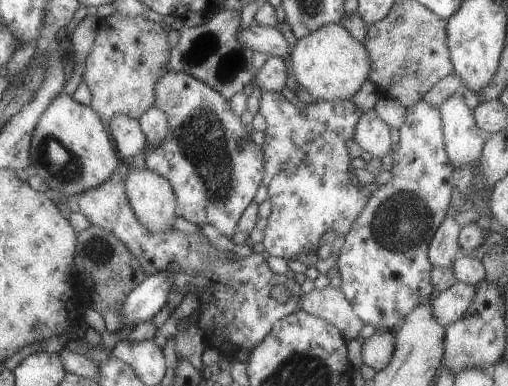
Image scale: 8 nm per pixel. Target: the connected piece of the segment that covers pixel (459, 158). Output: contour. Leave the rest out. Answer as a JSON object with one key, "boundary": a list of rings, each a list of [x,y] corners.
{"boundary":[[[463,91],[451,94],[438,109],[449,160],[454,167],[472,166],[480,159],[487,136],[477,126],[474,111],[465,104]]]}

